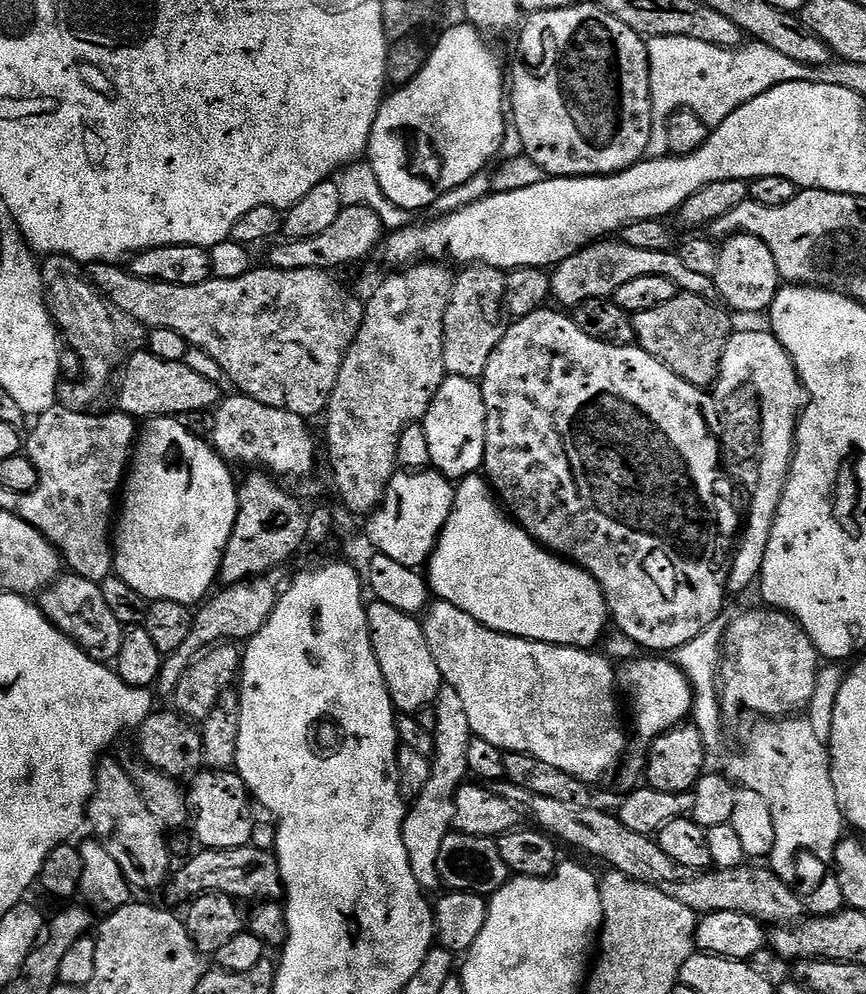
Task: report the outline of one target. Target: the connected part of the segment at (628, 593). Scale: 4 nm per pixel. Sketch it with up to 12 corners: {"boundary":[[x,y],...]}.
{"boundary":[[548,306],[479,381],[483,475],[652,654],[742,531],[705,389]]}

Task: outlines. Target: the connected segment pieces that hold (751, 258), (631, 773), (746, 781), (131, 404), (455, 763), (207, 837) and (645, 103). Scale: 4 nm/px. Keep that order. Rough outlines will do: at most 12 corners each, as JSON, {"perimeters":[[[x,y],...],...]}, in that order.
{"perimeters":[[[762,238],[719,245],[717,297],[733,313],[767,313],[782,287]],[[643,656],[622,672],[634,738],[616,774],[639,785],[647,749],[693,713],[688,677],[668,658]],[[768,718],[731,775],[766,798],[770,868],[835,861],[846,836],[829,745],[804,718]],[[136,352],[120,380],[133,418],[211,413],[222,391],[191,363]],[[441,688],[430,782],[402,826],[421,888],[441,887],[438,853],[454,828],[474,738],[462,698]],[[201,771],[187,789],[204,848],[252,843],[250,793],[235,771]],[[595,2],[533,12],[512,124],[545,177],[649,155],[648,45]]]}

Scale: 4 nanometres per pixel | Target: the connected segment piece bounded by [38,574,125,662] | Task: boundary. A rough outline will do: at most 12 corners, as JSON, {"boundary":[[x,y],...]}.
{"boundary":[[61,575],[39,593],[55,628],[115,661],[125,625],[98,584]]}

